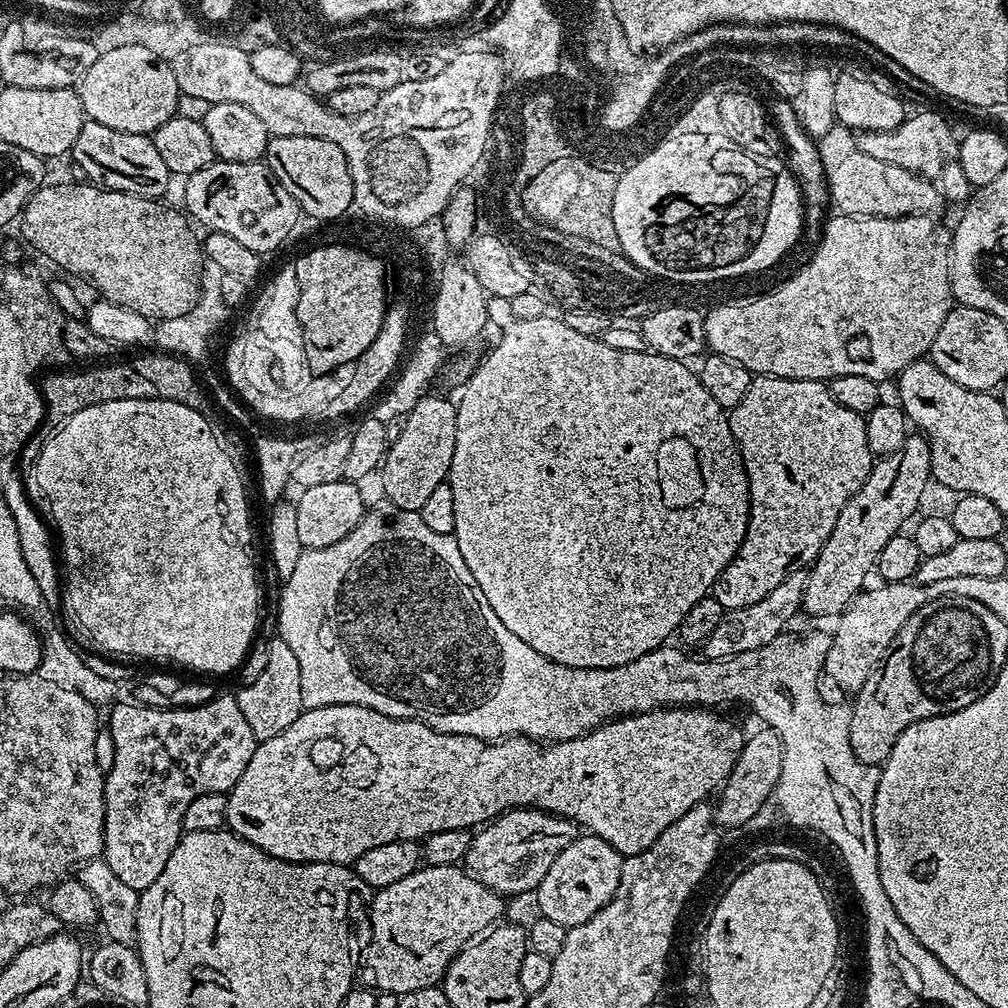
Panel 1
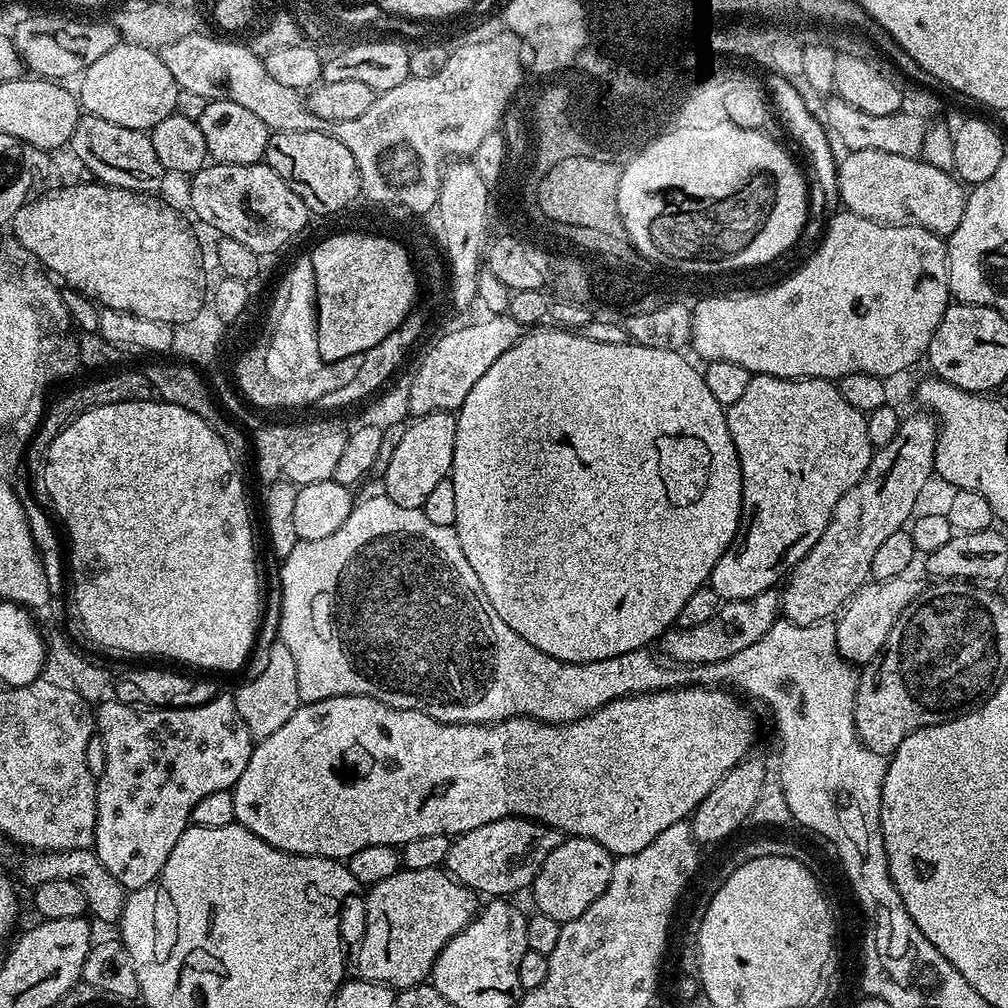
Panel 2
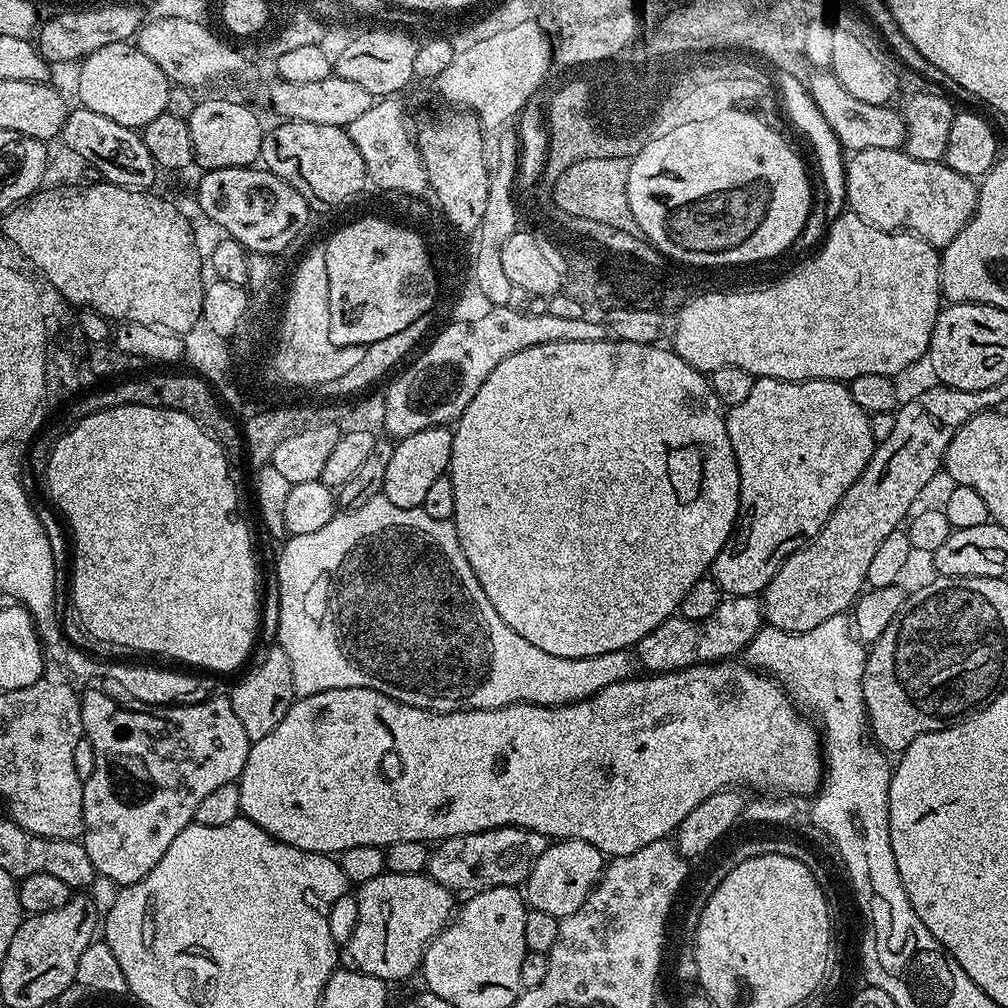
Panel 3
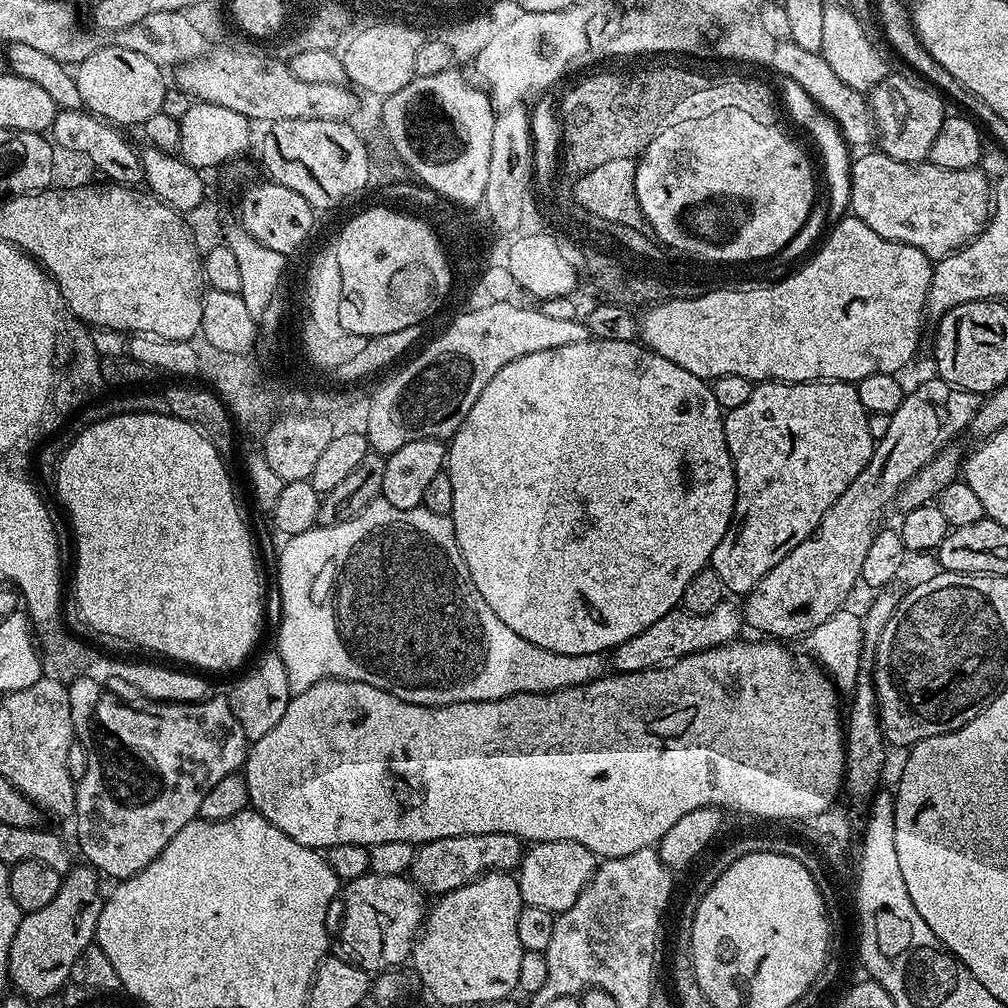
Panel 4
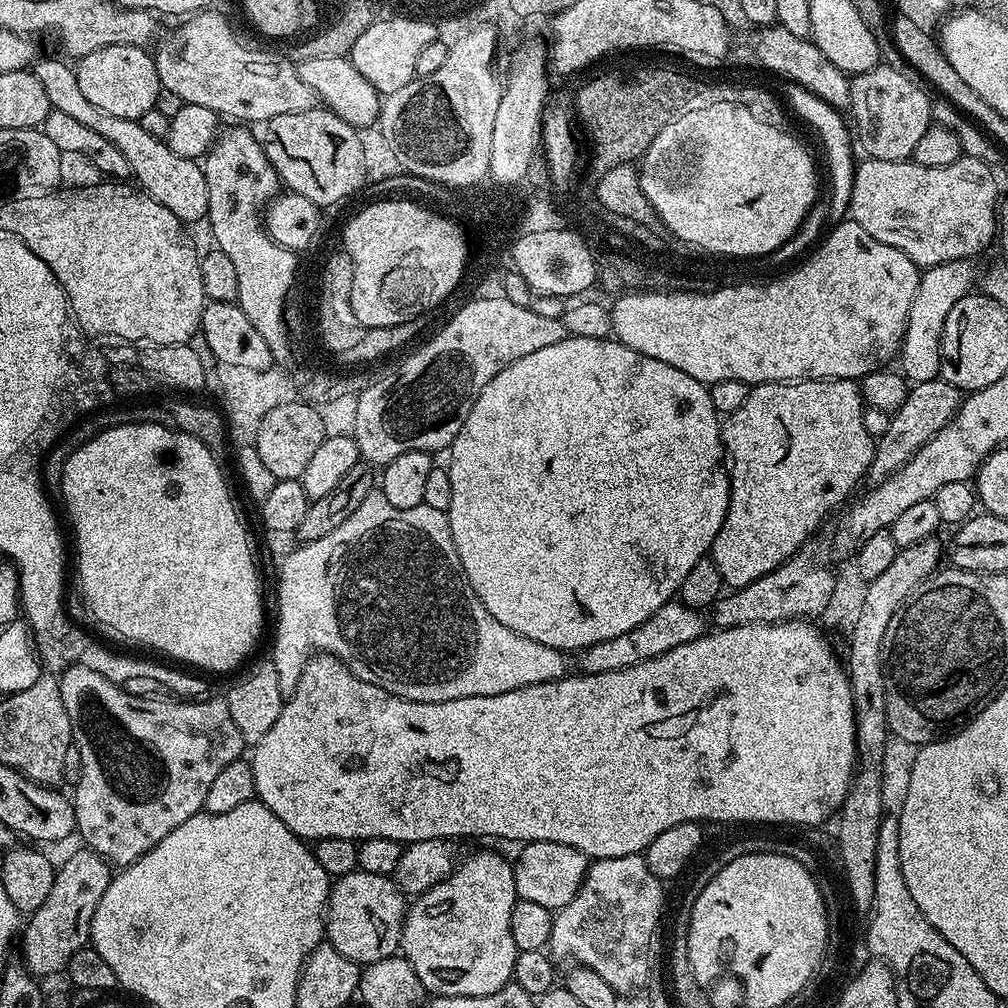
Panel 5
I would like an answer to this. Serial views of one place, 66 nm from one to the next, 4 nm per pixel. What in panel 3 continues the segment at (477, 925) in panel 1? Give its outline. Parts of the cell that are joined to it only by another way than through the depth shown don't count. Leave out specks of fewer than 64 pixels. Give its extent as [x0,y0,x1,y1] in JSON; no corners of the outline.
[348,870,454,982]

